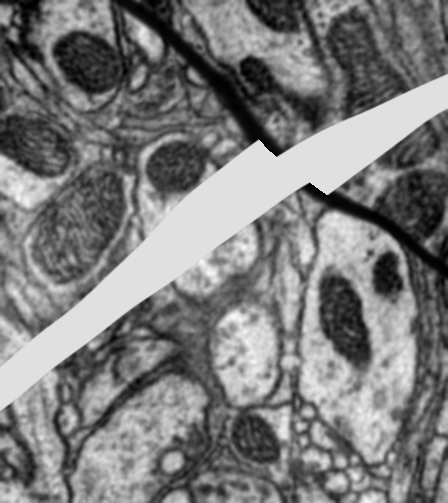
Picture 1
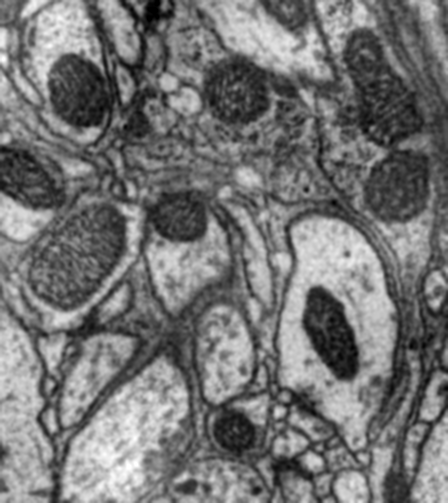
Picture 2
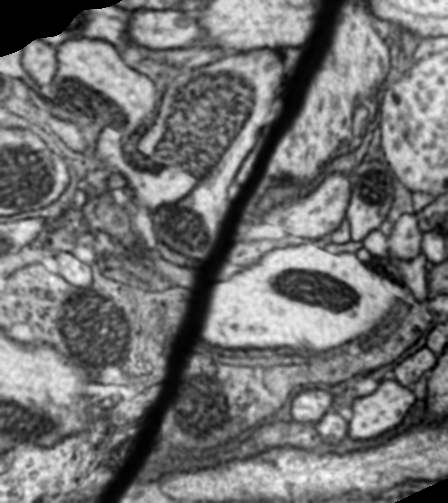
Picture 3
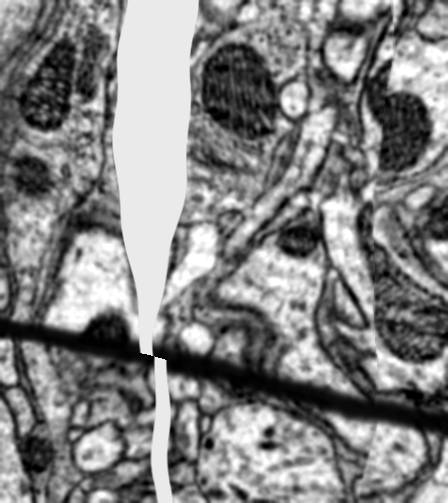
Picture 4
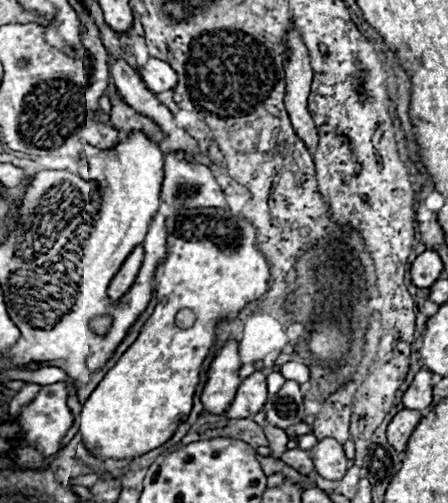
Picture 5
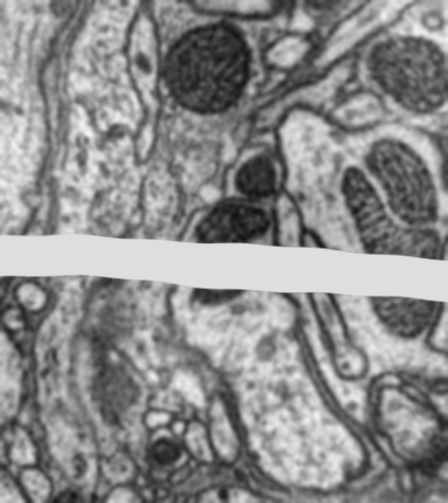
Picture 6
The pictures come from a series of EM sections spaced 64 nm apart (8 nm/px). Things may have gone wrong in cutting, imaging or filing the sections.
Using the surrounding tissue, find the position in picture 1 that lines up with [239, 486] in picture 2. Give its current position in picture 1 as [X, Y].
[259, 499]

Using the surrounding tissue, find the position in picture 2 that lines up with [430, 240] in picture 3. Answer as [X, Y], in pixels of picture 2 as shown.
[299, 461]

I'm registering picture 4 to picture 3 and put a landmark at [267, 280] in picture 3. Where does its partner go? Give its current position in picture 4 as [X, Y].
[121, 299]

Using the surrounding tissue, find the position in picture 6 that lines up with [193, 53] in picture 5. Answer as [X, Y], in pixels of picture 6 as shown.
[238, 42]

